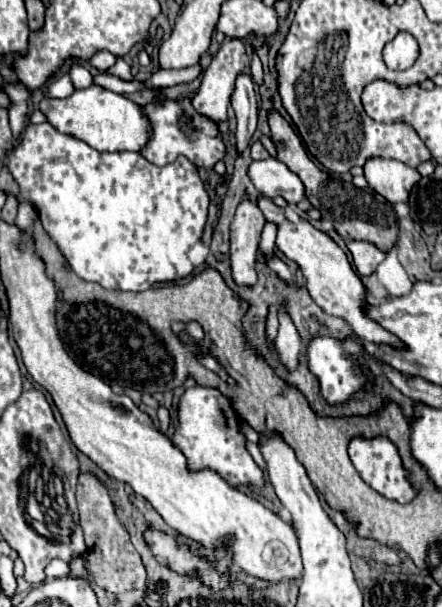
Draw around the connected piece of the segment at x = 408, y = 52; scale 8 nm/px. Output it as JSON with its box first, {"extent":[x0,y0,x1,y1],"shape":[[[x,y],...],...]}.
{"extent":[384,32,419,70],"shape":[[[400,32],[384,47],[384,63],[389,69],[404,70],[411,67],[419,56],[419,47],[415,38]]]}

